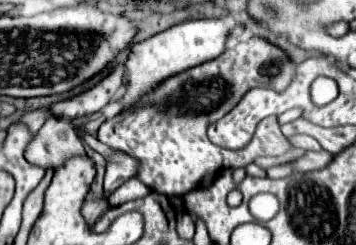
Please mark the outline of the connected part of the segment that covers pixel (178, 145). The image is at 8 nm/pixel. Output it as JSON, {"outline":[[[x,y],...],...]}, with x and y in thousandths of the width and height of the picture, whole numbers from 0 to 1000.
{"outline":[[[702,155],[640,196],[612,245],[612,261],[601,237],[466,318],[427,376],[404,384],[376,441],[287,498],[275,531],[281,580],[360,620],[399,661],[388,735],[444,792],[506,808],[556,767],[579,718],[601,718],[629,686],[697,678],[730,637],[792,637],[826,604],[787,539],[775,482],[730,498],[708,596],[680,612],[635,612],[590,580],[579,547],[584,514],[640,465],[702,359],[775,359],[781,343],[781,367],[798,367],[826,310],[826,261],[809,229],[736,155]]]}

